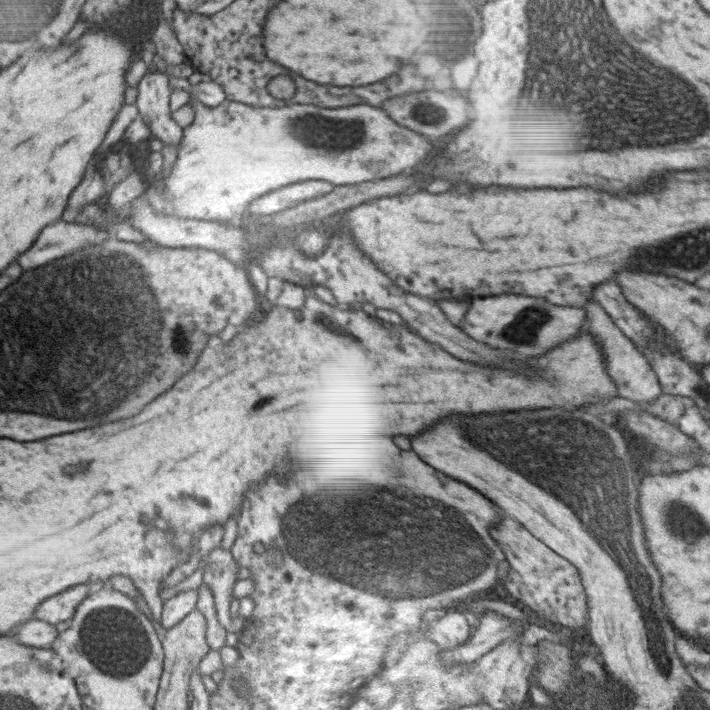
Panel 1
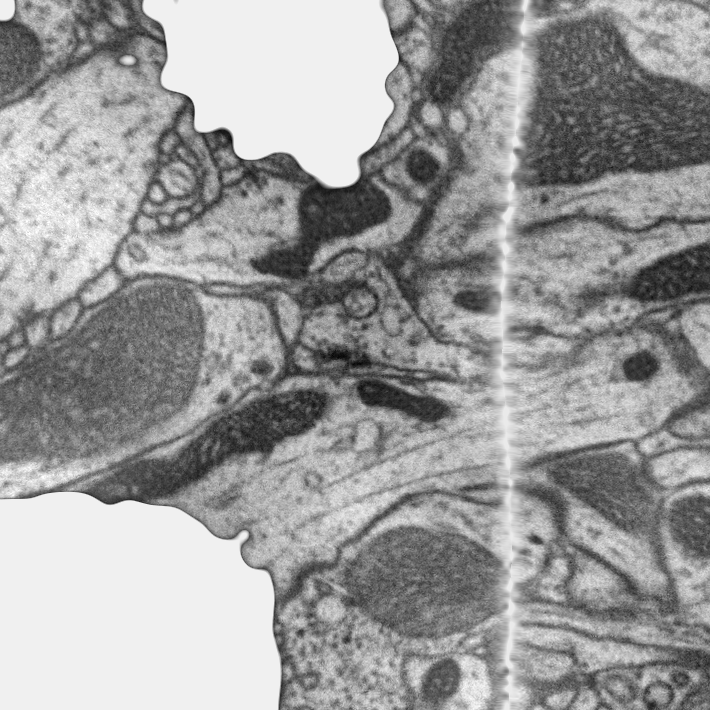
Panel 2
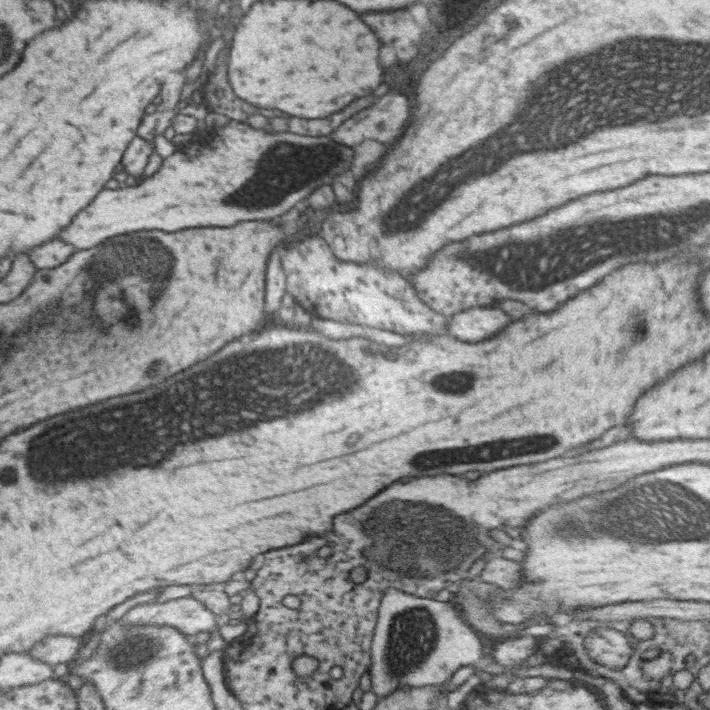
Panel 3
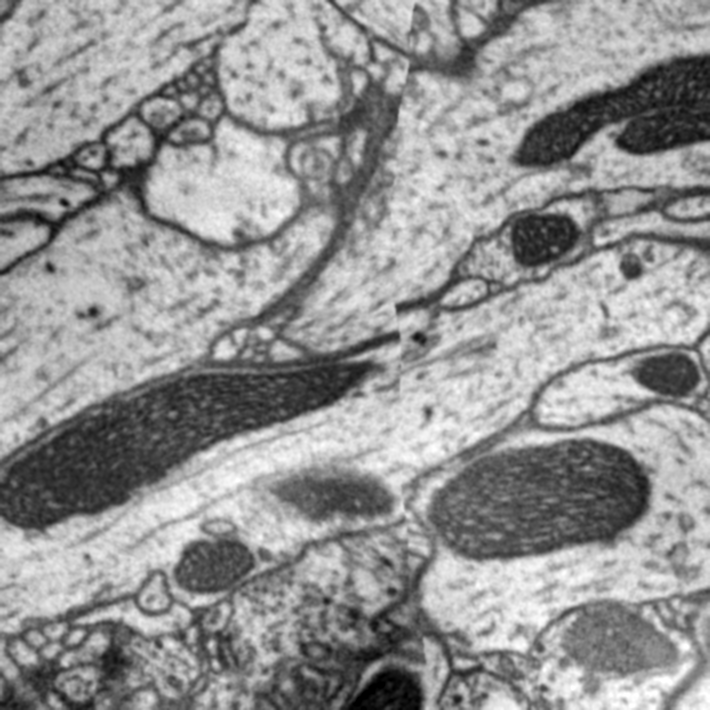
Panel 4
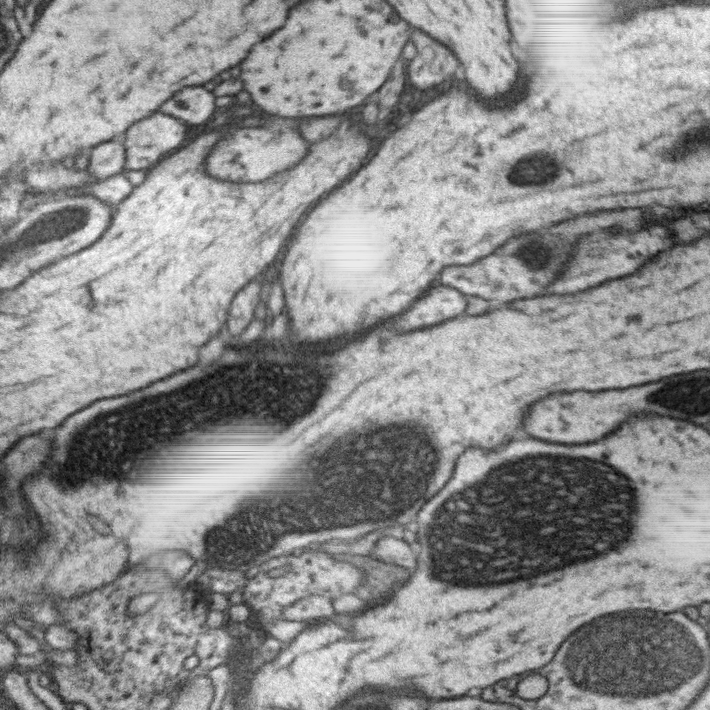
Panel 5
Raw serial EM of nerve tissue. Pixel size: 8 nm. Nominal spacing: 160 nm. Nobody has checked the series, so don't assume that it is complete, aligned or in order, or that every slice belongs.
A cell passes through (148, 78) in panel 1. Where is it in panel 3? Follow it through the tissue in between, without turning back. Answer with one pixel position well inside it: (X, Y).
(134, 160)

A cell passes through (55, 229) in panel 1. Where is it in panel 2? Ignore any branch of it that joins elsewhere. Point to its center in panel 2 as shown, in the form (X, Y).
(109, 282)

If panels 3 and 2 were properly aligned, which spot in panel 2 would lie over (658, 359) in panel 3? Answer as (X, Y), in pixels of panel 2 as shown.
(671, 383)

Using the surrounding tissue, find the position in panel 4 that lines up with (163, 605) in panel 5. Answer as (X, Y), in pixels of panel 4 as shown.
(148, 621)

